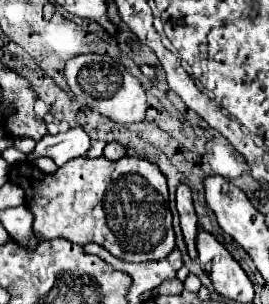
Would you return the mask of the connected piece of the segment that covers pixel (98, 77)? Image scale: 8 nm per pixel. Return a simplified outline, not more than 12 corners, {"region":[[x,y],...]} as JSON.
{"region":[[109,55],[69,59],[65,79],[93,111],[145,119],[145,89]]}

